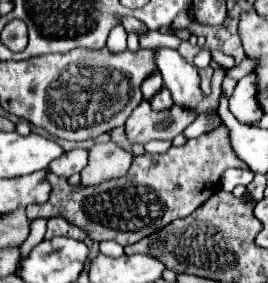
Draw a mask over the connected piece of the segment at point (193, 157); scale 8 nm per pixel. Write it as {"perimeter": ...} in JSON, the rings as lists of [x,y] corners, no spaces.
{"perimeter":[[[222,124],[210,134],[188,140],[184,146],[172,146],[164,154],[134,156],[132,168],[126,176],[106,180],[98,186],[70,186],[68,178],[48,174],[52,184],[50,200],[26,208],[28,220],[62,216],[70,224],[82,228],[92,240],[114,240],[122,246],[134,244],[152,232],[168,226],[172,220],[190,216],[204,200],[220,190],[220,176],[226,168],[242,168],[244,164],[234,156],[228,140],[228,128]]]}

